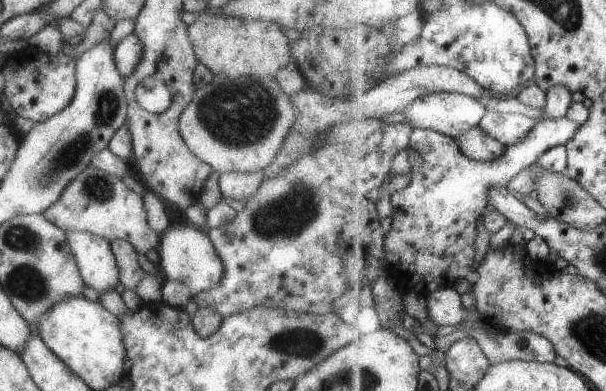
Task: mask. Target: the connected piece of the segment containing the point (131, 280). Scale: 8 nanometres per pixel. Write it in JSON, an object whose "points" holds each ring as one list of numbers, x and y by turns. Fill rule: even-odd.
{"points":[[115,239,111,248,119,267,119,278,125,289,135,291,137,285,145,276,145,271,138,262,136,248,126,240]]}

